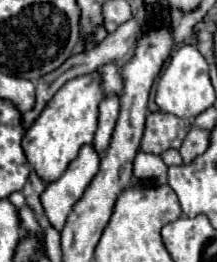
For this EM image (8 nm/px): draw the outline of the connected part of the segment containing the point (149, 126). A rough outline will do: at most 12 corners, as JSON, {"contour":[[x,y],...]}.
{"contour":[[165,112],[147,116],[141,150],[179,148],[191,124]]}

